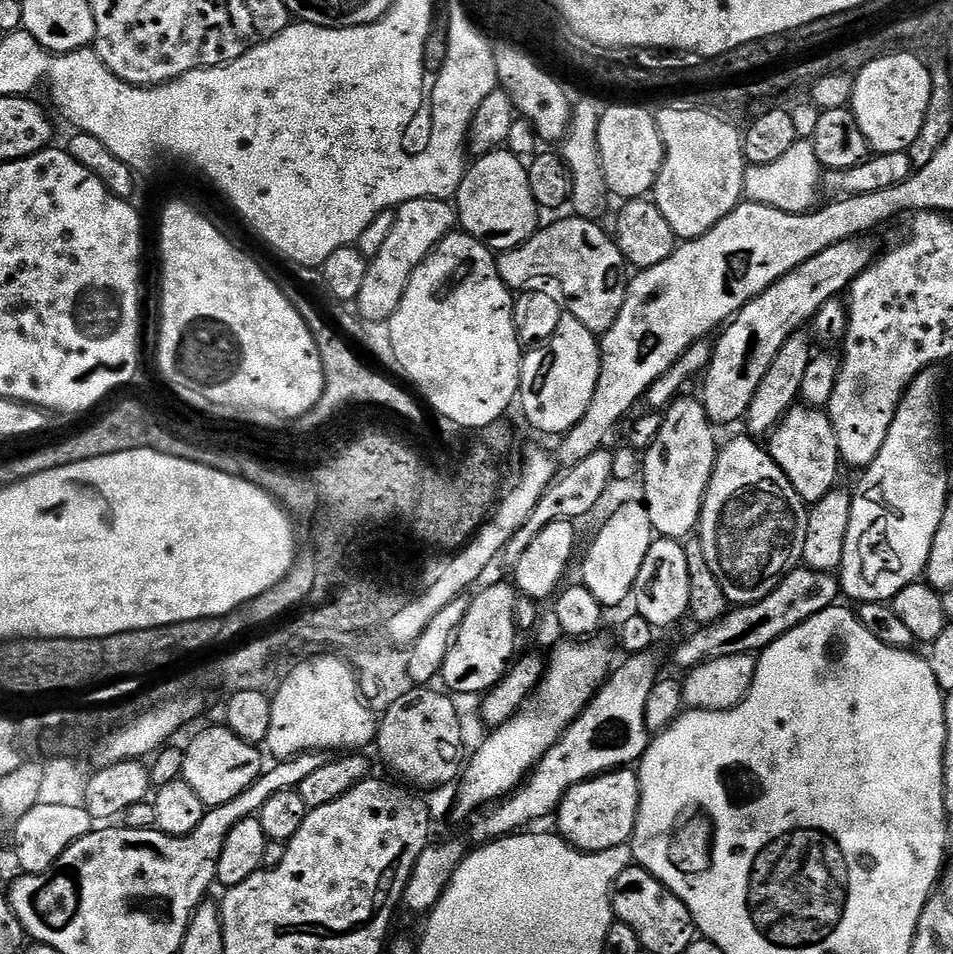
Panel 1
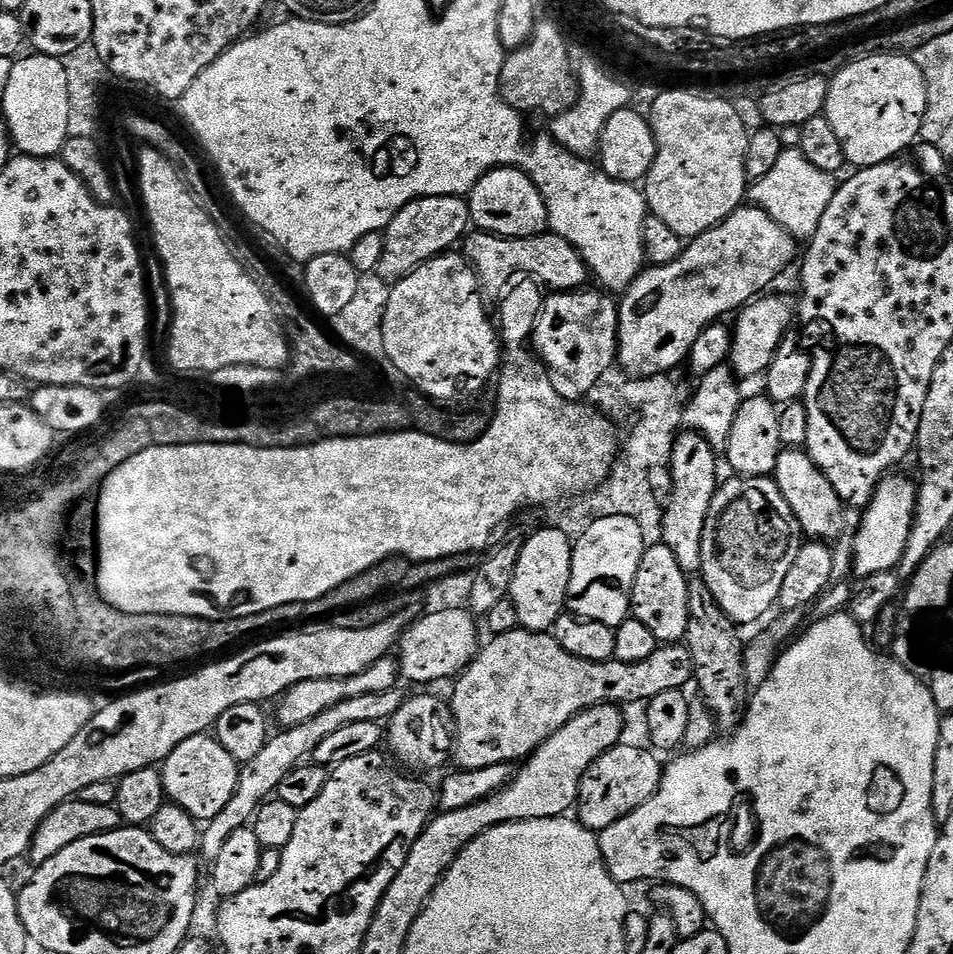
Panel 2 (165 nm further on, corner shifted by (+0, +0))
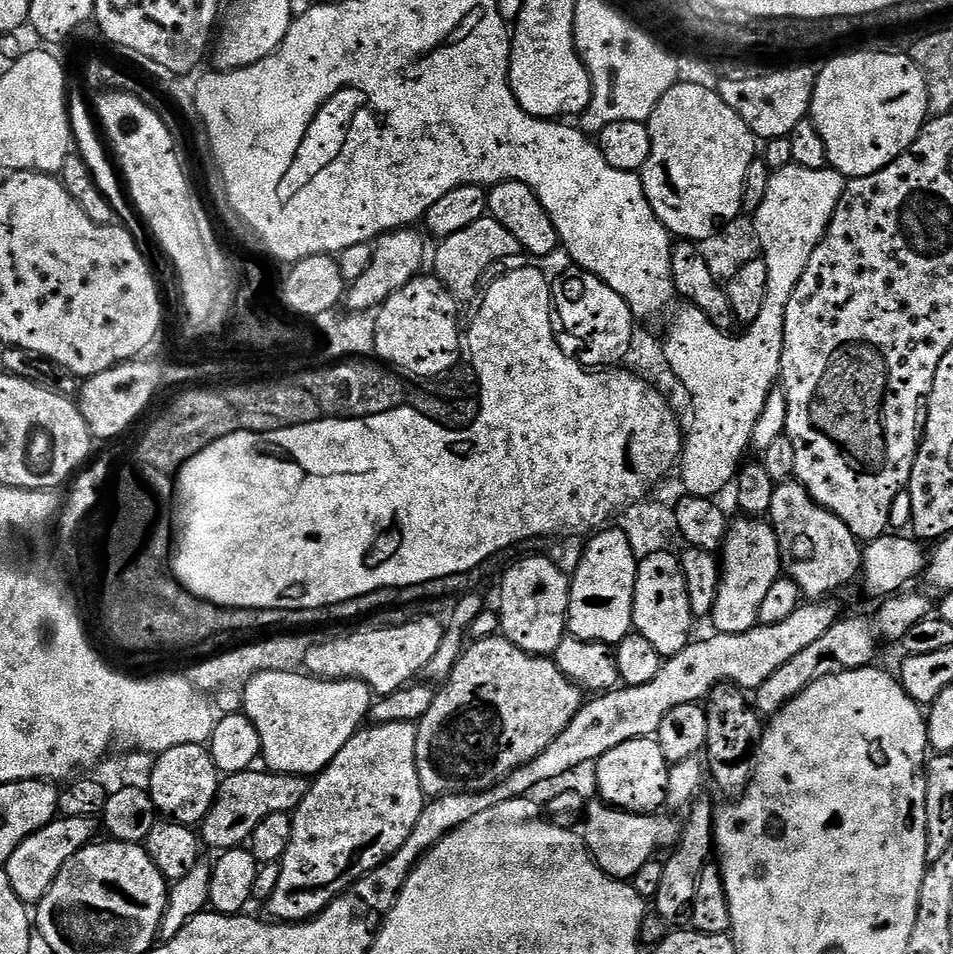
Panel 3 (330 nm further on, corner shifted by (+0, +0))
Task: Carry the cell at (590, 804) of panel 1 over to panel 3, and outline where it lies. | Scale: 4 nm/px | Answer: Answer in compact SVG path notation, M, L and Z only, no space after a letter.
M645 738L622 742L622 746L614 746L610 754L595 761L596 788L605 805L621 812L639 812L656 814L667 805L667 784L670 761L662 750L659 740Z

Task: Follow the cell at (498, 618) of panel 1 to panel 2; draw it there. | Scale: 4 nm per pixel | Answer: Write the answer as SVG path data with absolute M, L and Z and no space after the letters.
M467 607L454 610L433 610L421 624L413 623L398 641L398 672L412 684L436 684L439 680L451 681L471 664L481 647L480 632L476 629L477 617Z

